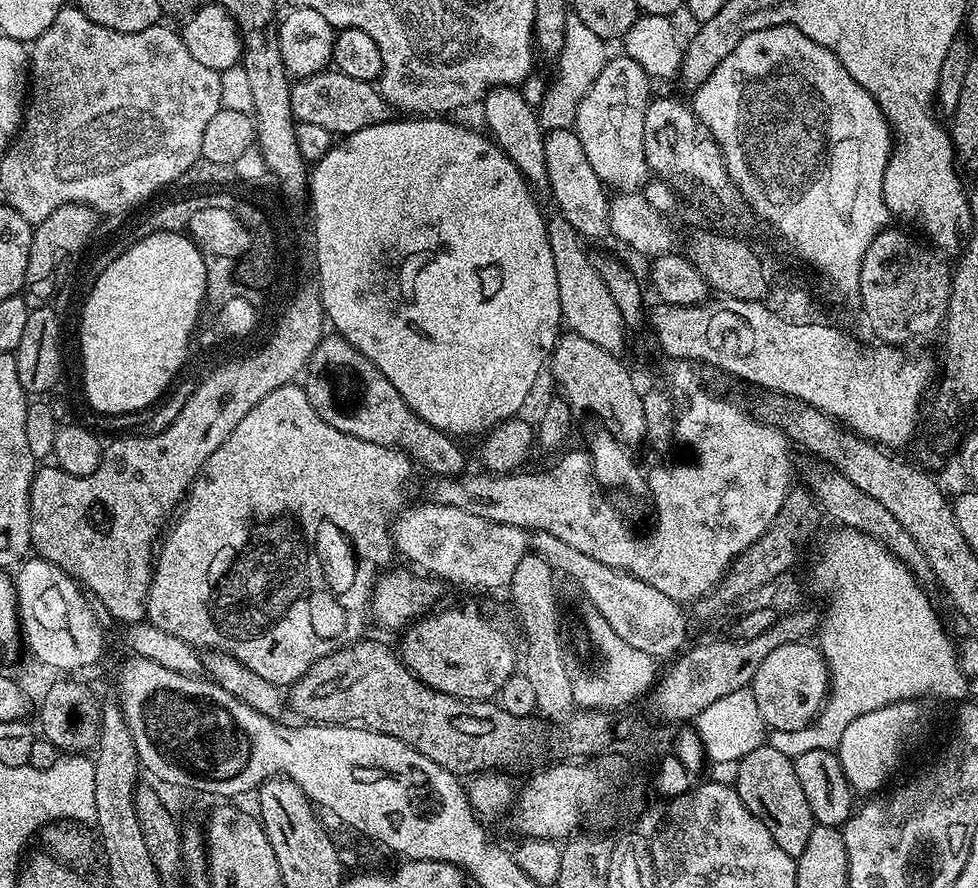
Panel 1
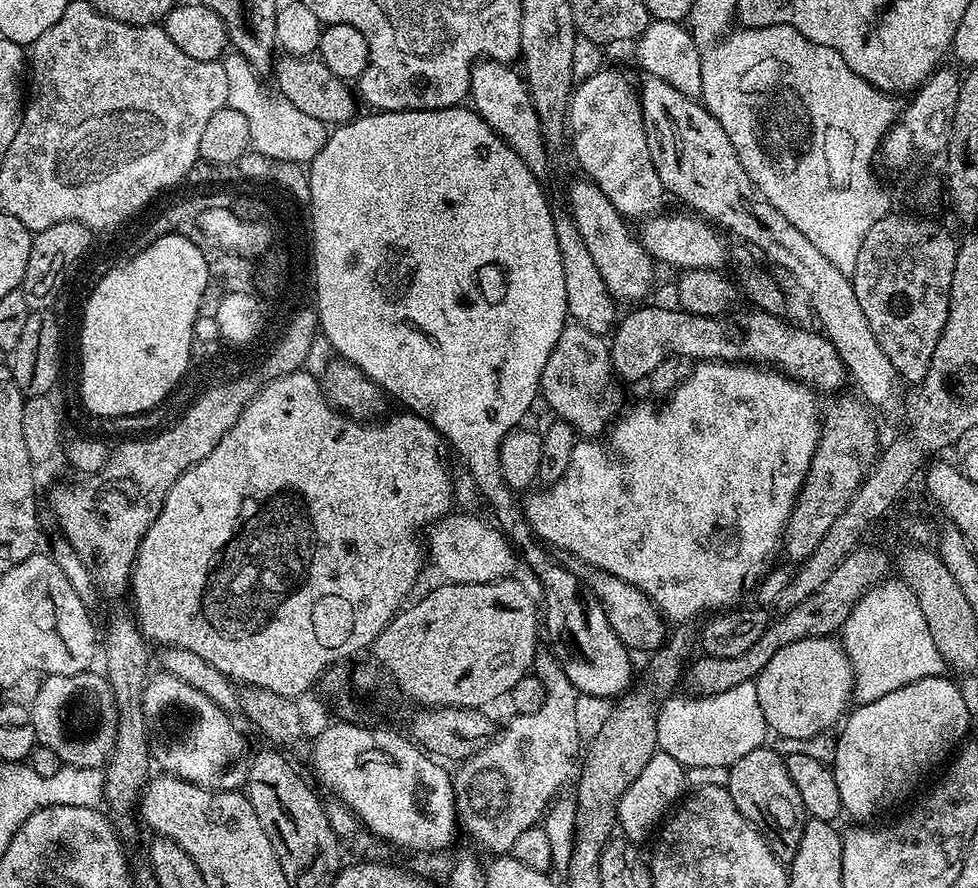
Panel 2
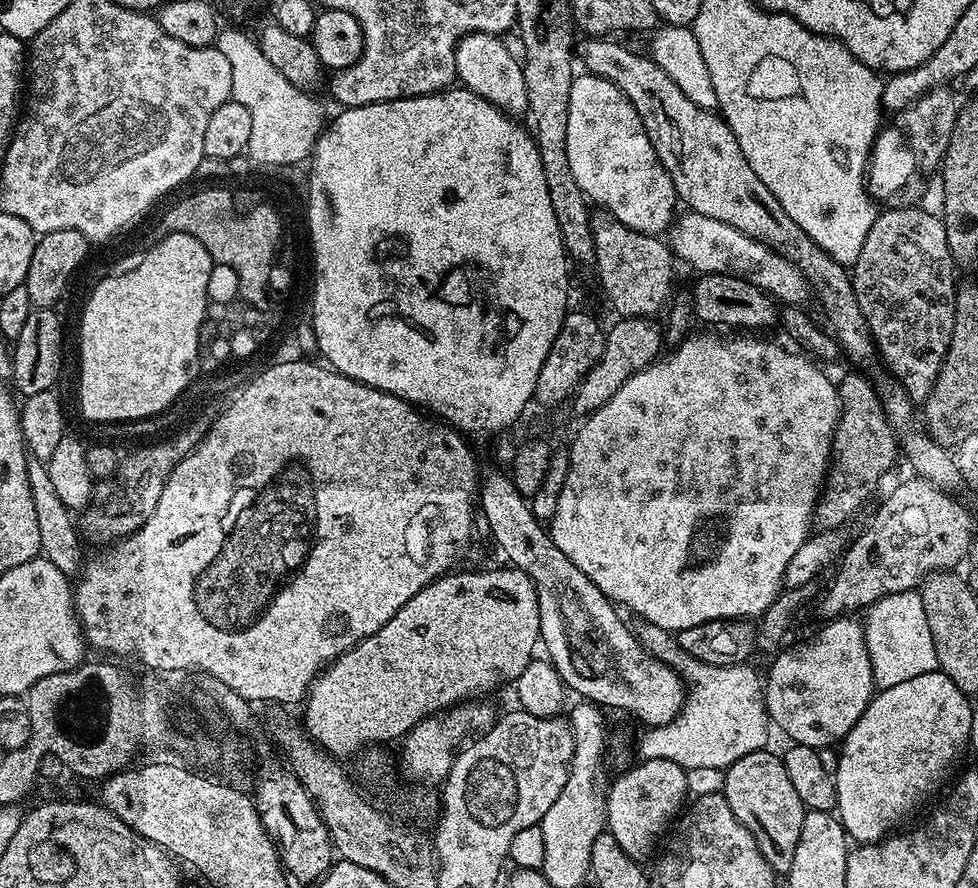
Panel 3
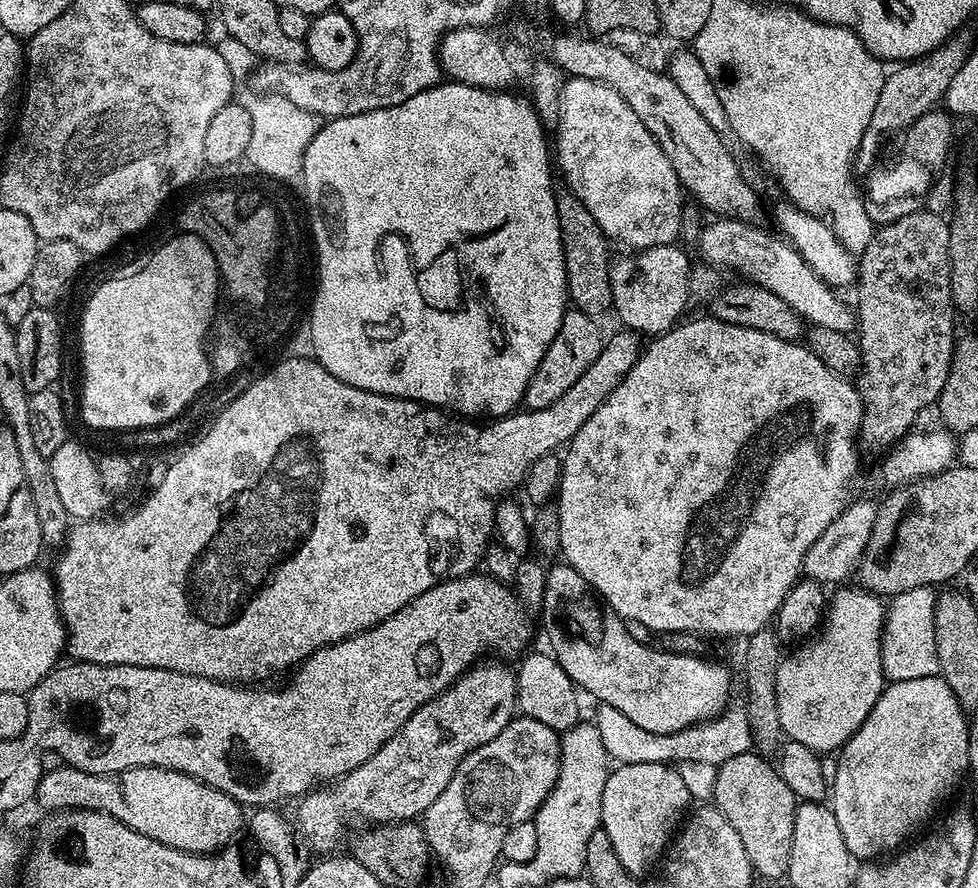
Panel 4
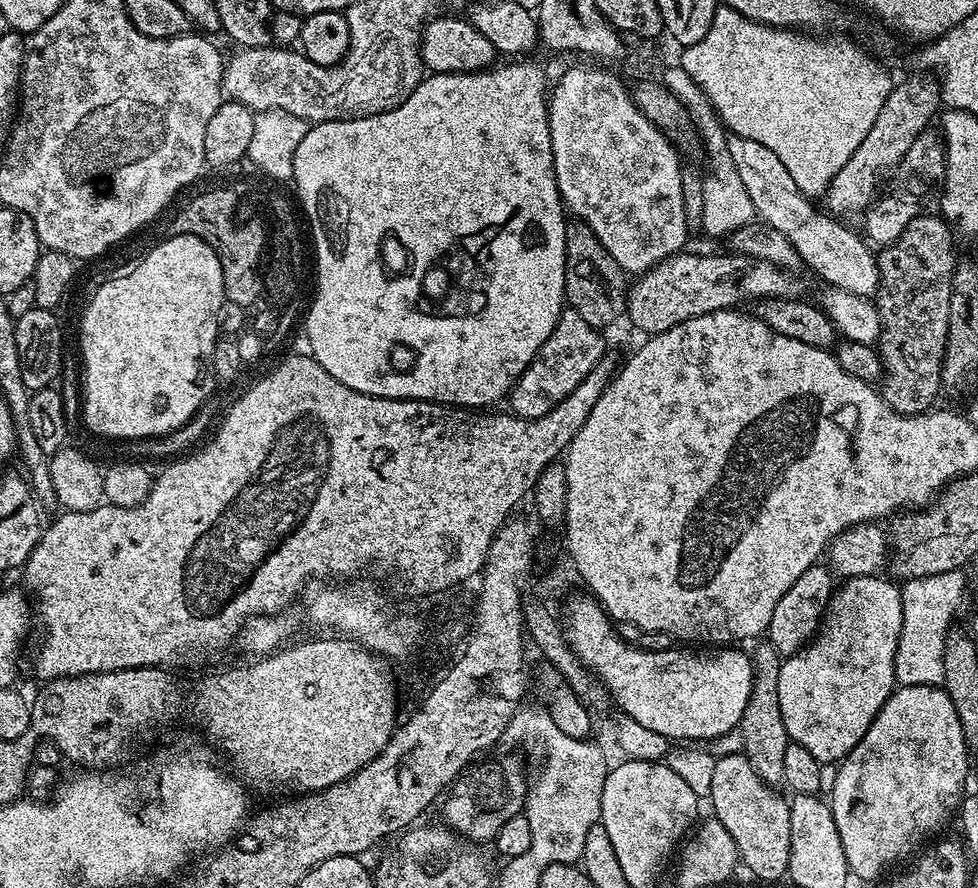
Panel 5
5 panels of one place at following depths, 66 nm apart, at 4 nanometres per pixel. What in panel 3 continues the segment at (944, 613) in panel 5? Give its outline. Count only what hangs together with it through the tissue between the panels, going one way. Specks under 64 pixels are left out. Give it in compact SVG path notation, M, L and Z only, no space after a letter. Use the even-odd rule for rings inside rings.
M919 591L890 594L878 602L869 604L863 617L864 641L870 654L872 683L877 689L898 686L918 674L939 669L938 654L934 650L934 638L930 638L930 626L926 626L926 610L922 610Z

